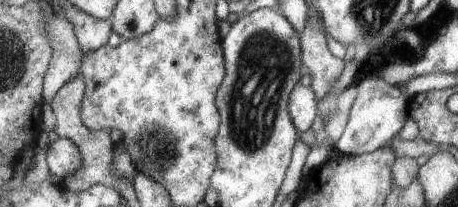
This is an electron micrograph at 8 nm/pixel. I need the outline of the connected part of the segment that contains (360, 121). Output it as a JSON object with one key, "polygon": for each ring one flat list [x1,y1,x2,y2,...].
{"polygon":[[365,78,355,84,357,96,349,110,343,136,333,142,333,150,341,156,361,156,381,150,391,144,391,138,405,126,409,120,409,96,403,90,397,90,385,84,381,78]]}

